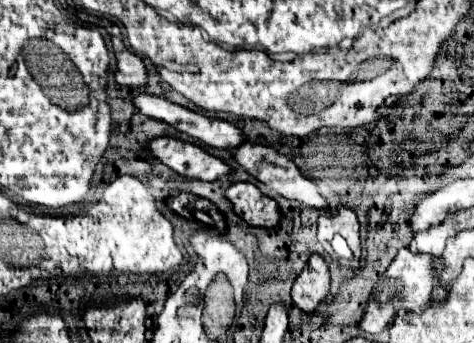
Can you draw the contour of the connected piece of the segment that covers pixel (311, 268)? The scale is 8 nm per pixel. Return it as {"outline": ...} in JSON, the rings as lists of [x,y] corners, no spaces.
{"outline":[[[313,254],[305,264],[303,272],[295,278],[291,298],[303,312],[313,312],[329,292],[329,270],[327,262]]]}

